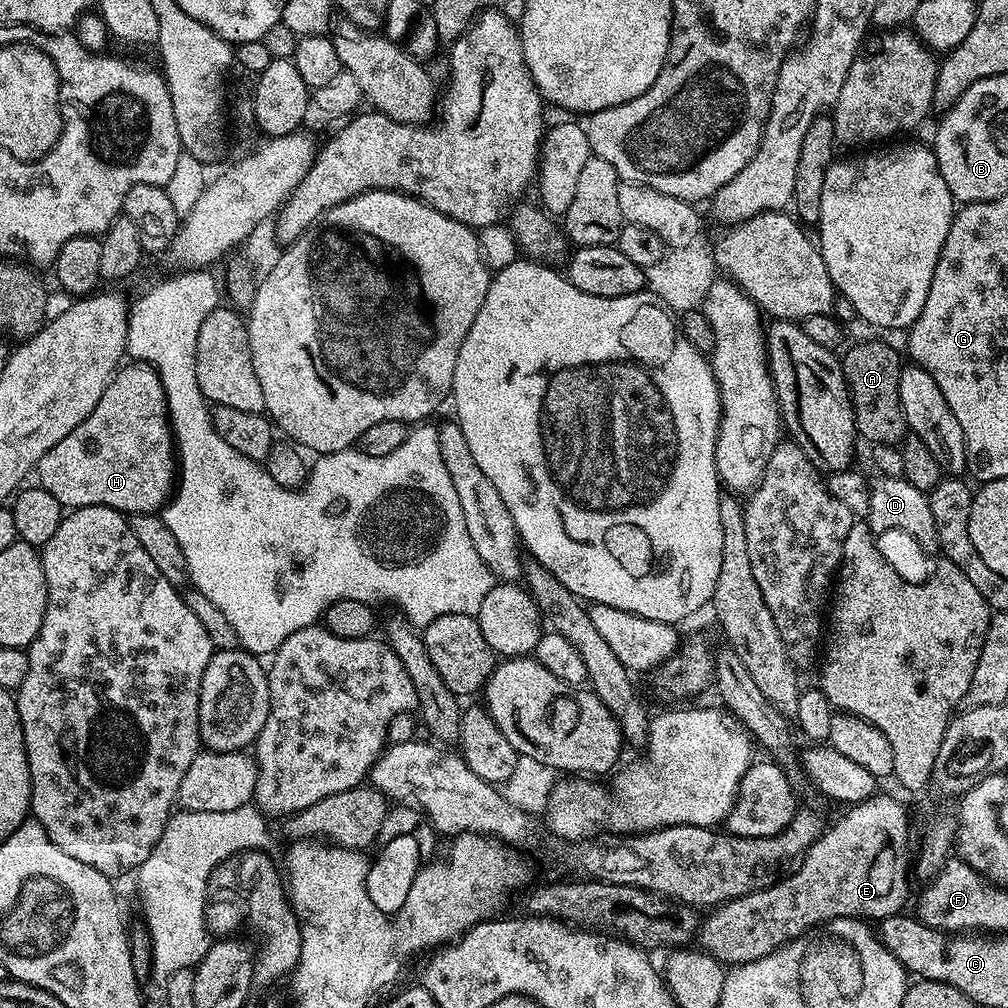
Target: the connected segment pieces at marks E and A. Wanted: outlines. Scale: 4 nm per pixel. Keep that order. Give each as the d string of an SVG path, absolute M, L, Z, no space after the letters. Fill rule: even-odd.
M877 794L869 800L863 800L860 804L851 805L847 809L848 812L832 829L821 831L820 837L808 847L802 859L799 861L800 869L793 876L788 876L785 880L777 879L766 888L761 888L758 892L747 892L745 896L738 897L737 900L725 900L715 910L709 911L708 917L703 917L702 923L698 928L698 937L700 936L699 947L707 952L709 956L716 957L724 966L735 966L752 962L758 958L762 958L766 954L770 954L776 948L781 948L784 944L789 944L794 938L798 938L803 932L808 932L811 928L818 924L824 924L828 920L834 918L846 918L847 916L859 918L865 922L879 922L899 913L904 907L903 904L908 900L908 872L910 876L910 852L908 856L908 812L895 800L892 796L883 796Z
M864 340L861 344L854 345L845 356L842 356L842 367L844 381L852 399L857 437L861 441L869 440L868 444L872 446L876 444L899 445L904 437L909 435L906 414L902 414L902 406L898 398L898 378L902 367L899 354L884 340Z

